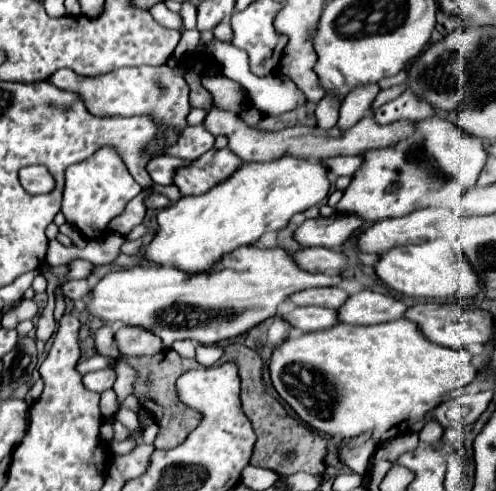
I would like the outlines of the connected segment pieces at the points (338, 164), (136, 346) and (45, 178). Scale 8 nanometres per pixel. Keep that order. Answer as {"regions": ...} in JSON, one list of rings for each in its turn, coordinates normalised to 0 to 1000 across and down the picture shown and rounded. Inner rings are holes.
{"regions":[[[[675,318],[663,326],[647,326],[647,330],[675,358],[708,358],[728,338],[728,318]]],[[[240,668],[232,676],[232,701],[244,725],[268,729],[268,725],[308,725],[329,713],[329,701],[321,701],[317,684],[304,684],[304,676],[284,668]]],[[[54,338],[38,350],[38,363],[58,395],[99,395],[111,383],[111,363],[91,338]]]]}

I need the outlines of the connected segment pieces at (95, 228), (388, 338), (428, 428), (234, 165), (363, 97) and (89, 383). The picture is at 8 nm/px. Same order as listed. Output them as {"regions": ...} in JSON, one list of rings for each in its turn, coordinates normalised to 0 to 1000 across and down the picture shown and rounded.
{"regions":[[[[200,301],[188,318],[167,330],[155,330],[135,342],[131,350],[131,391],[127,391],[127,420],[123,432],[131,436],[135,452],[155,460],[175,485],[208,481],[224,444],[240,440],[252,415],[284,391],[280,375],[268,367],[252,330],[232,310],[232,301]]],[[[804,648],[780,660],[756,664],[708,664],[679,660],[675,668],[611,680],[603,688],[579,688],[550,713],[546,725],[546,774],[563,807],[595,835],[595,843],[631,876],[667,892],[708,896],[728,884],[748,884],[740,900],[720,912],[683,921],[683,937],[720,965],[740,961],[744,937],[760,908],[804,888],[821,864],[853,855],[873,831],[881,831],[897,802],[950,782],[962,766],[954,725],[942,713],[913,713],[861,692],[845,664],[825,648]]],[[[861,859],[857,872],[849,876],[845,892],[849,892],[849,900],[857,900],[857,904],[881,904],[881,900],[889,900],[889,892],[893,892],[893,868],[889,868],[885,859]]],[[[462,301],[421,305],[401,318],[381,342],[365,342],[353,354],[353,375],[369,399],[413,395],[429,379],[446,375],[486,342],[490,326],[474,318]]],[[[740,171],[732,179],[716,179],[716,187],[704,187],[700,204],[692,204],[692,212],[688,212],[679,261],[683,265],[704,265],[728,240],[744,236],[760,187],[764,187],[762,171]]],[[[216,749],[216,754],[196,754],[196,758],[175,758],[175,774],[171,774],[171,786],[179,794],[192,794],[192,798],[208,798],[216,790],[228,790],[228,778],[232,778],[236,762],[228,749]]]]}

